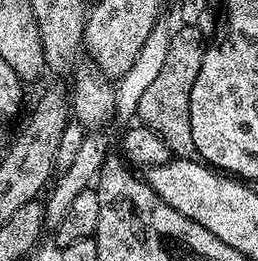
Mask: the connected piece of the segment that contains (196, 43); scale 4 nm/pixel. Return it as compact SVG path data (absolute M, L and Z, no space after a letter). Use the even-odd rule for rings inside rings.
M178 25L176 29L169 35L163 69L144 90L135 118L140 125L151 128L151 132L159 135L176 157L196 159L197 149L191 140L191 87L195 85L195 76L199 76L199 64L203 64L207 39L201 35L200 25Z

